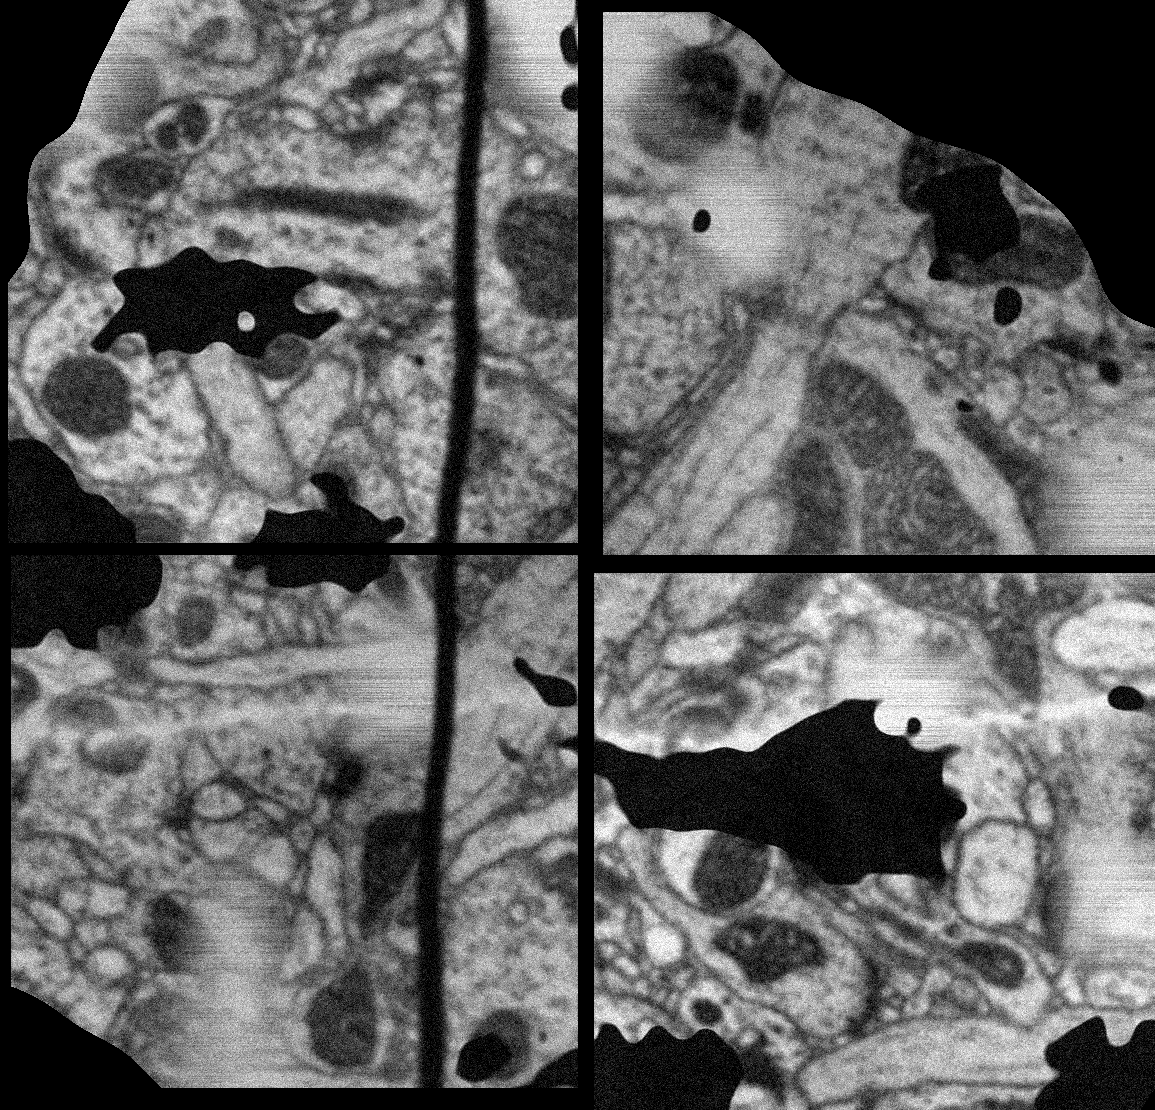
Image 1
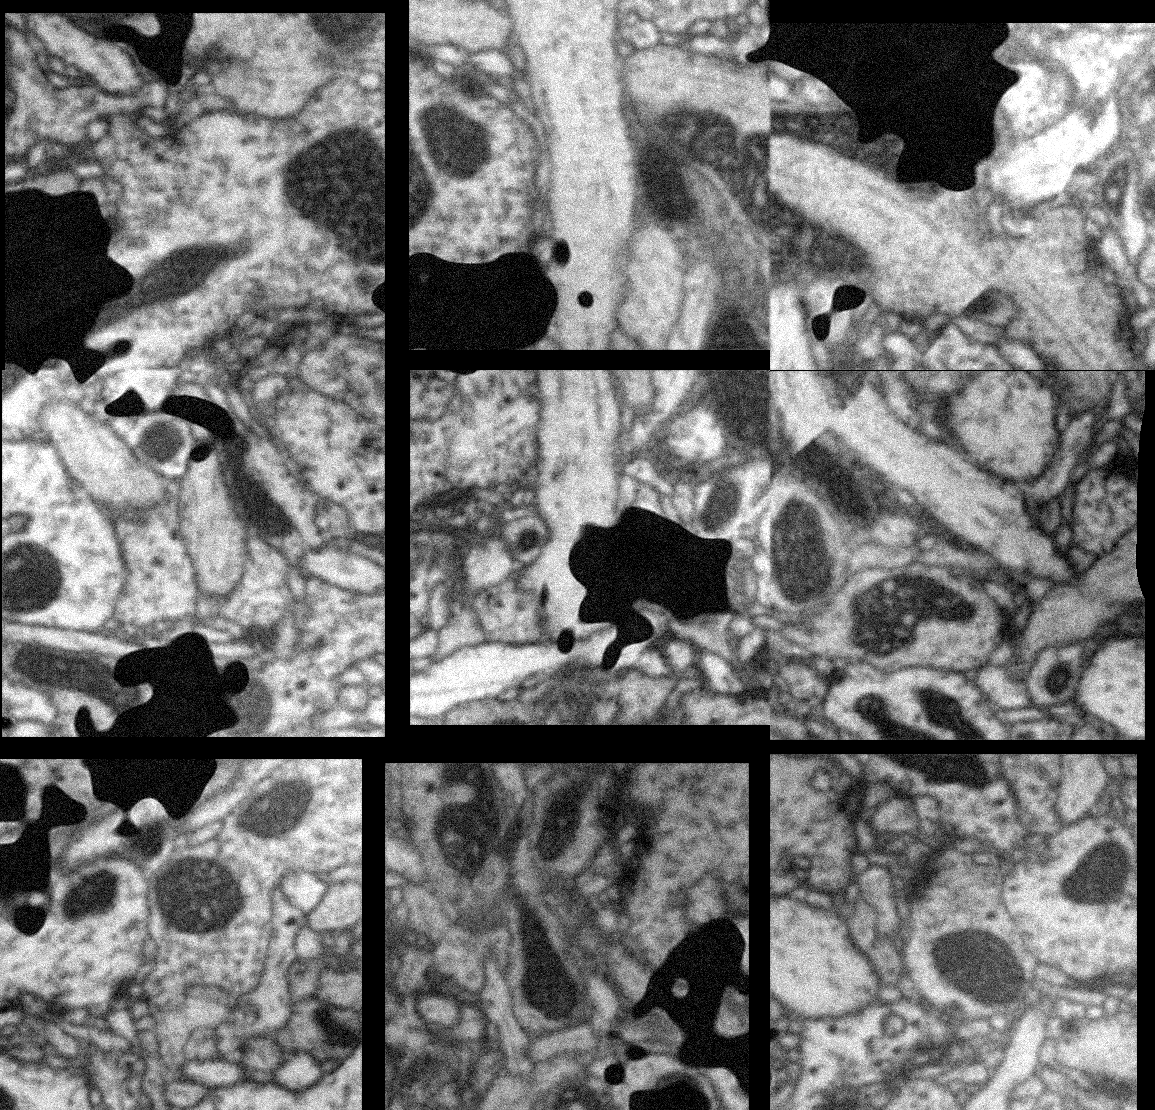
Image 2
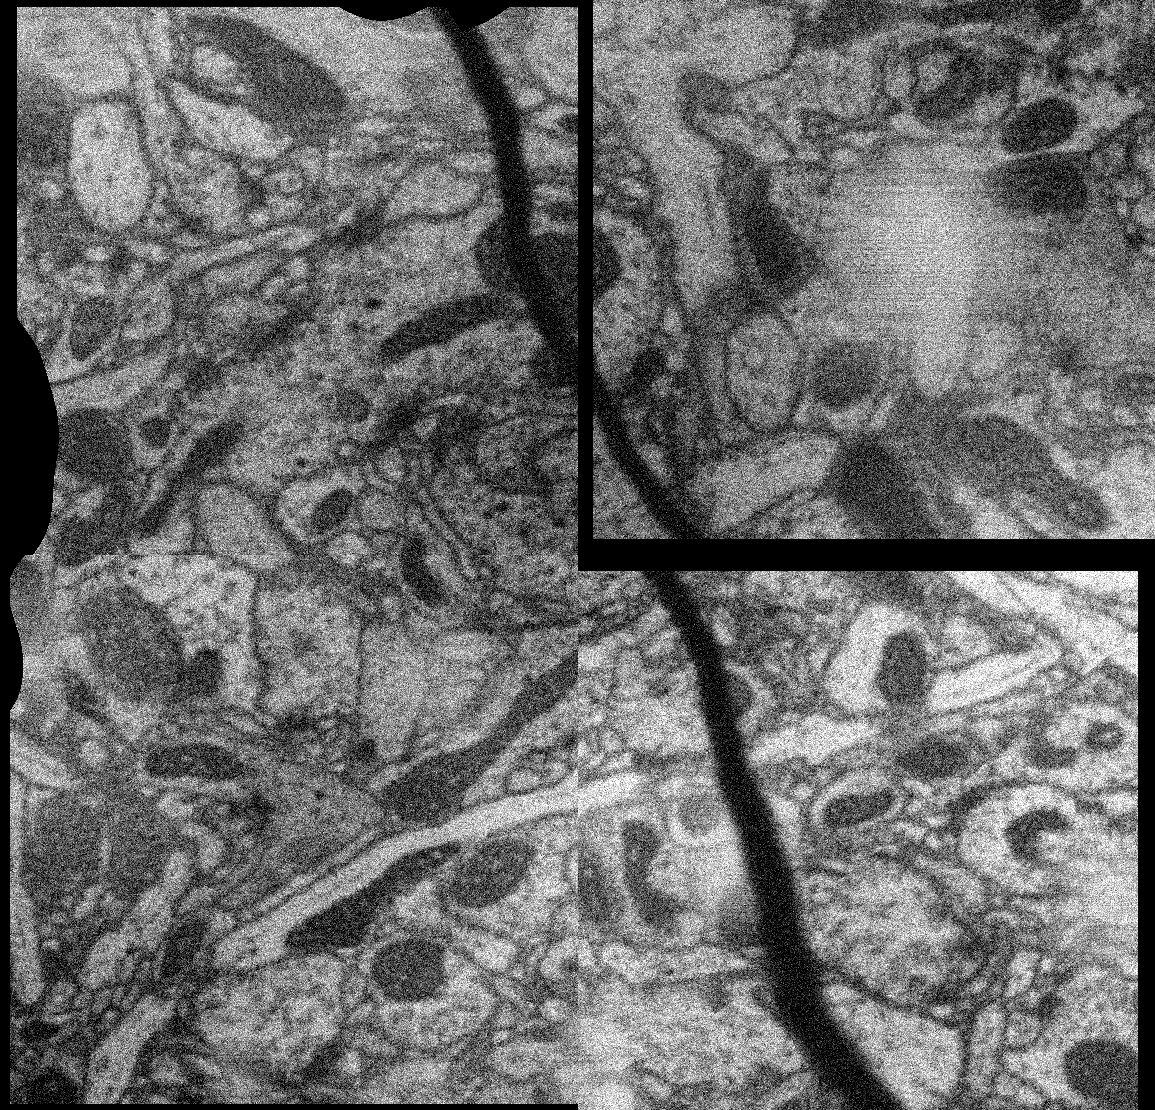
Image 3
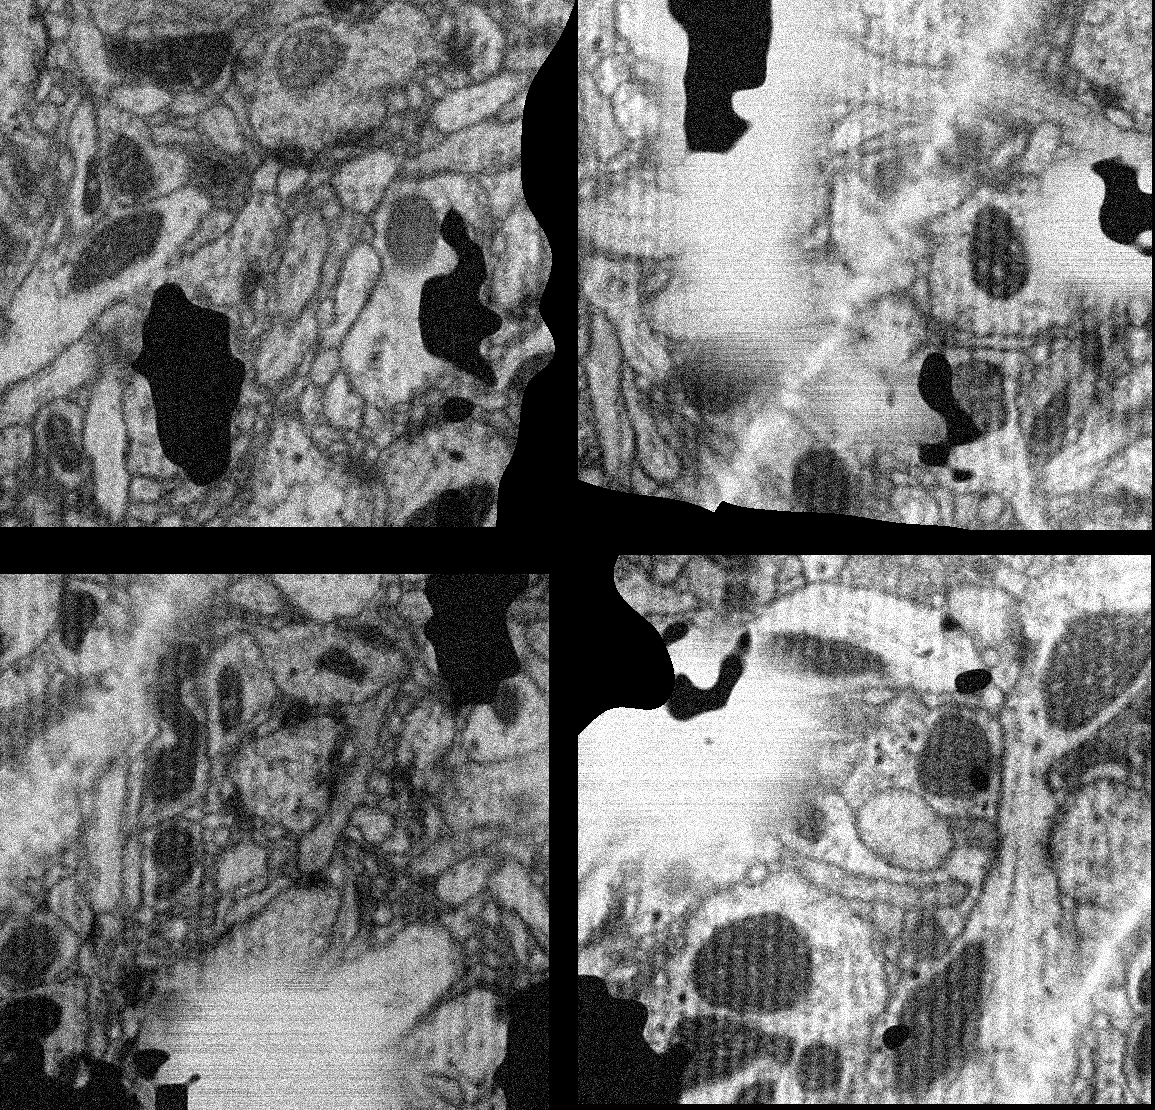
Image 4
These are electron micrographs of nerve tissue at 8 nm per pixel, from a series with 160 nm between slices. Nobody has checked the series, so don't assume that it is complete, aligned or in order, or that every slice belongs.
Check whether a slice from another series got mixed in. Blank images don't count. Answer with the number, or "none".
none

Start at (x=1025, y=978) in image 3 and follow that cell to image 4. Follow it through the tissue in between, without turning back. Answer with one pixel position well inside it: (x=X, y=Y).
(x=375, y=822)

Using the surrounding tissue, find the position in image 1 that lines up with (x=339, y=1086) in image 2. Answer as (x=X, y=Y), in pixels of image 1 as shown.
(x=95, y=987)

